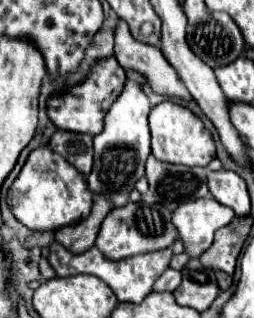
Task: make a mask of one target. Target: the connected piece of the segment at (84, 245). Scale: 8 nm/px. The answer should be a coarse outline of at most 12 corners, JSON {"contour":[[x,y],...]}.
{"contour":[[94,195],[90,217],[56,231],[54,239],[72,253],[94,245],[112,203]]}

